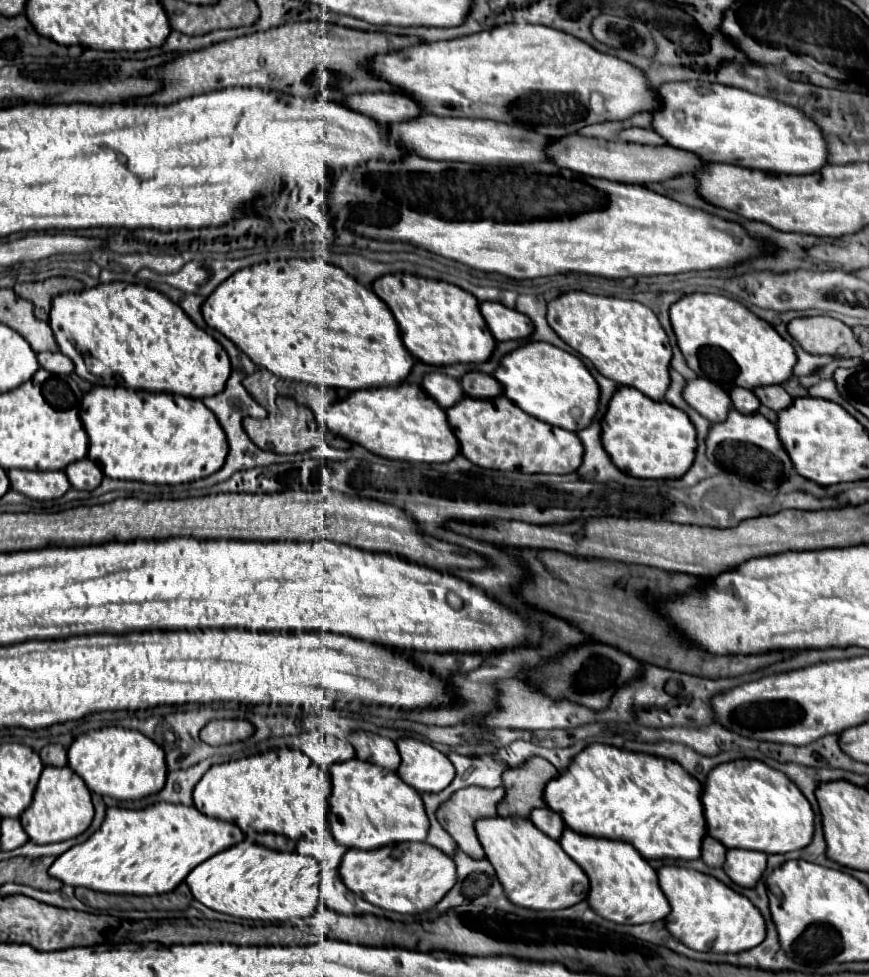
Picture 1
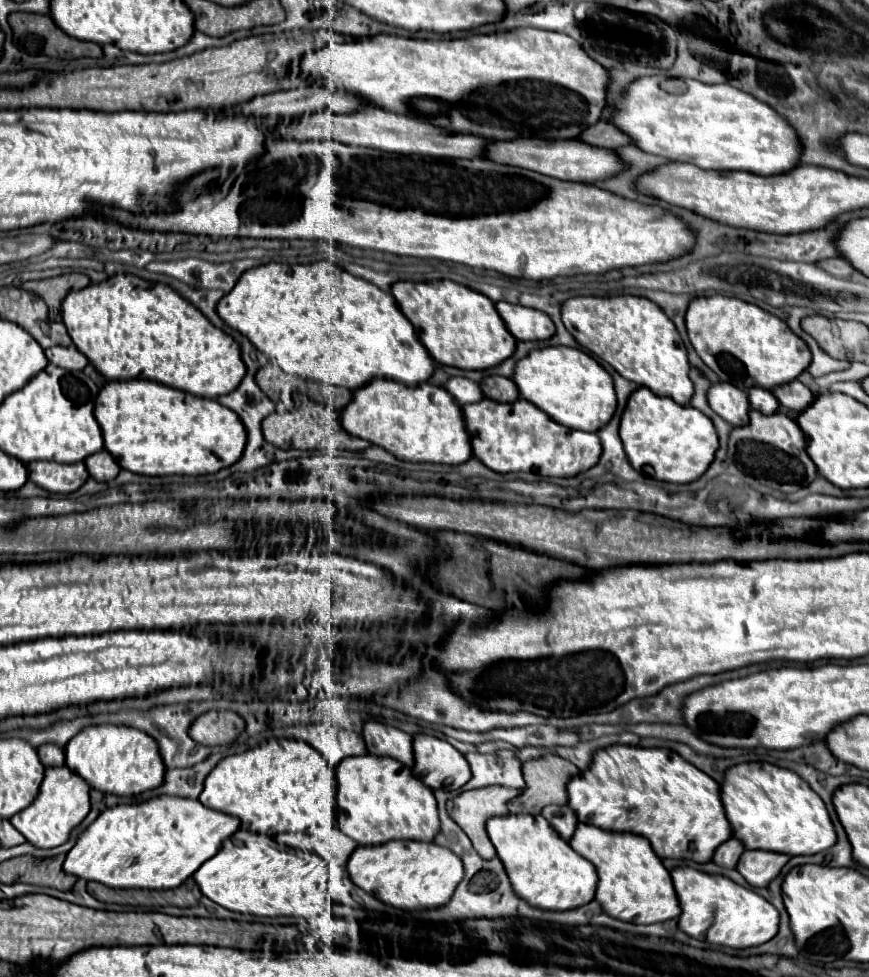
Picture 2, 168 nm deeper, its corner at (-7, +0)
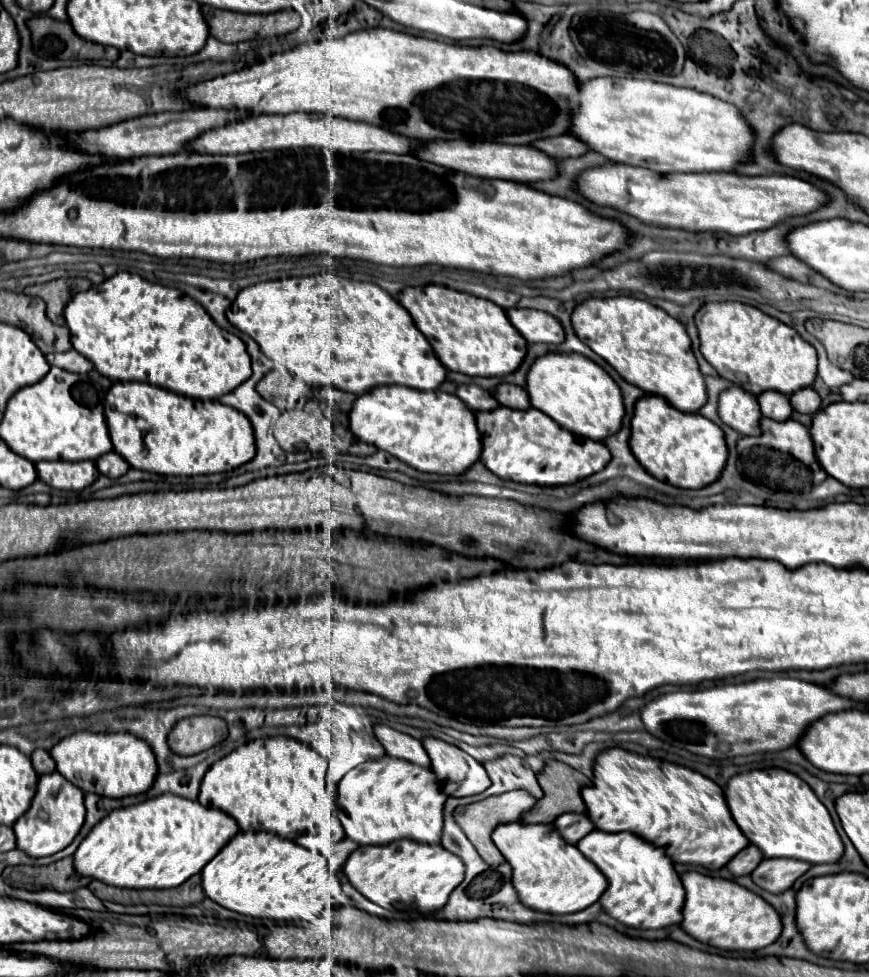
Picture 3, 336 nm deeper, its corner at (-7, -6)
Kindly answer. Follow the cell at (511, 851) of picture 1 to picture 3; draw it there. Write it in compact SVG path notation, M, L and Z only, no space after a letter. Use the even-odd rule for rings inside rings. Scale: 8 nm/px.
M501 824L493 832L493 842L513 868L513 886L519 900L539 912L573 914L591 906L607 888L605 876L575 846L567 844L551 824Z

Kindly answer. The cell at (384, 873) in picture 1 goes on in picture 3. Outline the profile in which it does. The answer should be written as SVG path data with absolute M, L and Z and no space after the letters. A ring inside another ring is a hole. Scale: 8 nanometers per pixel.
M395 840L395 842L389 842L389 844L385 844L385 846L359 846L349 858L347 858L347 862L345 862L345 866L343 866L343 872L345 872L345 876L349 878L349 882L365 896L365 898L369 898L371 902L375 902L375 904L379 904L379 906L383 906L383 908L387 908L389 904L393 904L393 902L402 902L405 905L411 904L411 906L415 906L417 908L417 912L422 913L434 913L433 912L425 912L421 910L439 910L439 908L443 908L445 906L445 902L449 900L449 894L463 882L463 872L465 872L465 868L463 868L463 862L455 856L455 854L451 854L451 852L447 852L445 848L441 848L439 844L421 844L421 842L413 842L413 840Z

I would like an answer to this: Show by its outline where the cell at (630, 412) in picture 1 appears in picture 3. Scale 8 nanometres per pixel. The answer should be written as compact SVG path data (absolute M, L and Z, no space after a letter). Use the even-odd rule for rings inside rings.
M643 394L637 400L629 446L651 476L677 488L703 488L715 482L727 460L727 446L717 424L701 414L685 414L655 394Z

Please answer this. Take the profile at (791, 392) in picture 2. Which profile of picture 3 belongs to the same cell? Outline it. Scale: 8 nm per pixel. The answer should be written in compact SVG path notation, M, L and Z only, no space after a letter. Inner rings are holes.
M801 388L797 392L793 392L789 396L789 402L793 406L795 412L803 412L803 414L815 414L821 406L821 398L813 388Z

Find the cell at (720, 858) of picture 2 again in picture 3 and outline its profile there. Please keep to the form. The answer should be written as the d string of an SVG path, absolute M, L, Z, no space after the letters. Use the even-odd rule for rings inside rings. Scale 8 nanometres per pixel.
M749 844L747 848L743 848L741 852L737 852L733 856L733 860L727 862L727 870L735 876L741 876L741 874L749 874L759 862L763 860L763 856L759 854L759 848Z

